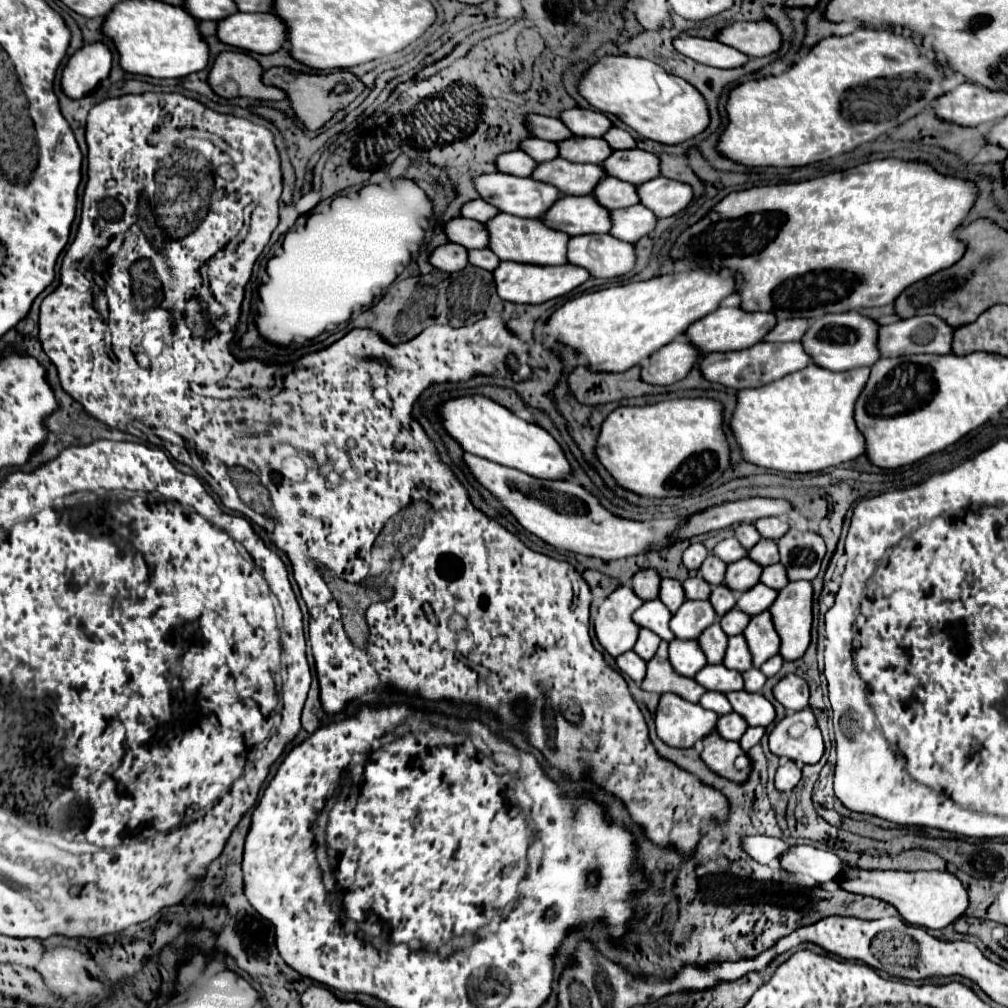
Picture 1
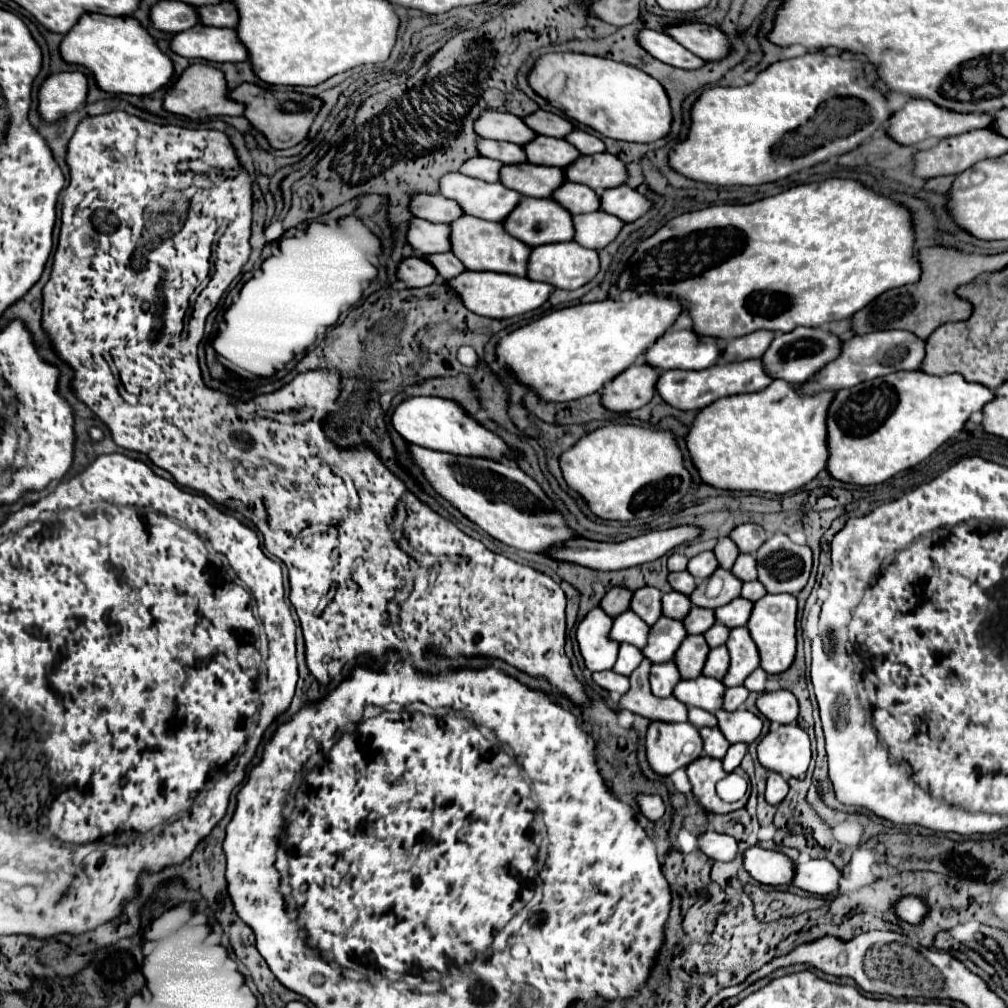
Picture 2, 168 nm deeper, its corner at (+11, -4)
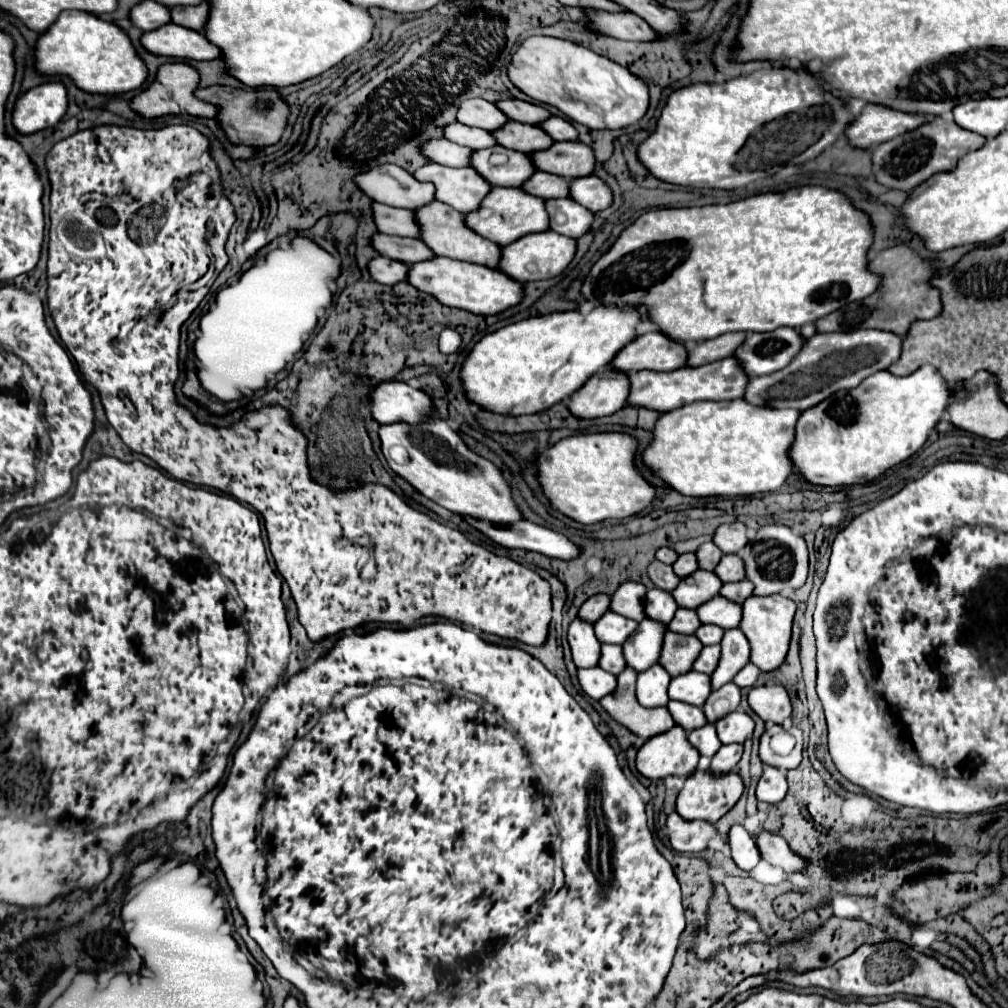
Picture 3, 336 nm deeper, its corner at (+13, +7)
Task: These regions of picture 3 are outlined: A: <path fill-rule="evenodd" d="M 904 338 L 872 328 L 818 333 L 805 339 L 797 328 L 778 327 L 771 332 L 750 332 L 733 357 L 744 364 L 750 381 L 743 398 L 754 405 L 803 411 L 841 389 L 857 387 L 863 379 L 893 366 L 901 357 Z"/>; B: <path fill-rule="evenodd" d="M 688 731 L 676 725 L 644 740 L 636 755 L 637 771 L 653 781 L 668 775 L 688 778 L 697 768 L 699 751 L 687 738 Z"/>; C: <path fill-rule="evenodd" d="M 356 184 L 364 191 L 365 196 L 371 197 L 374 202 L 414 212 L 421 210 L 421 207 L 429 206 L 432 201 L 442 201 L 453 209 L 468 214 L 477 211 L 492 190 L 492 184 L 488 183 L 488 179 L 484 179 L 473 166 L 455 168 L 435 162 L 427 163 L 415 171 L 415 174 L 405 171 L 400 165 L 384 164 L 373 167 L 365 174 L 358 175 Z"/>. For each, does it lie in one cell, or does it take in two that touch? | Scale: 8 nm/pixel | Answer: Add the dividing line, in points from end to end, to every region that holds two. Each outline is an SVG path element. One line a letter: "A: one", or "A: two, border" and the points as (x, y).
A: two, border (808, 340), (783, 369), (750, 378)
B: one
C: two, border (414, 174), (417, 179), (429, 181), (434, 186), (436, 200)

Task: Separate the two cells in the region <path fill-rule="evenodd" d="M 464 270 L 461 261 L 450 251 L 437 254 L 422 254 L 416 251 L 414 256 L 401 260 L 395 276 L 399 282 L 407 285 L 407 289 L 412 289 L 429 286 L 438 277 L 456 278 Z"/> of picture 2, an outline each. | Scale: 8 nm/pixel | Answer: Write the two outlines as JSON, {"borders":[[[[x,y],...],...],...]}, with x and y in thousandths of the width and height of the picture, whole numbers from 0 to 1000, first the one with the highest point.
{"borders":[[[[413,249],[411,254],[423,258],[428,264],[431,264],[435,275],[438,277],[452,276],[461,268],[457,259],[446,249],[434,252],[419,252]]],[[[412,254],[398,258],[398,261],[394,263],[392,274],[396,280],[401,280],[404,283],[404,287],[420,286],[435,277],[432,265],[423,258]]]]}

